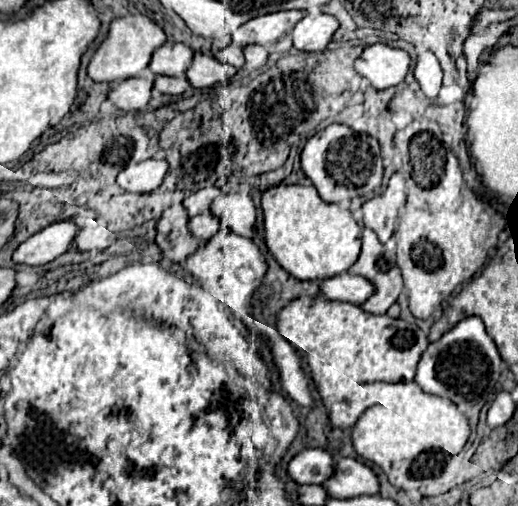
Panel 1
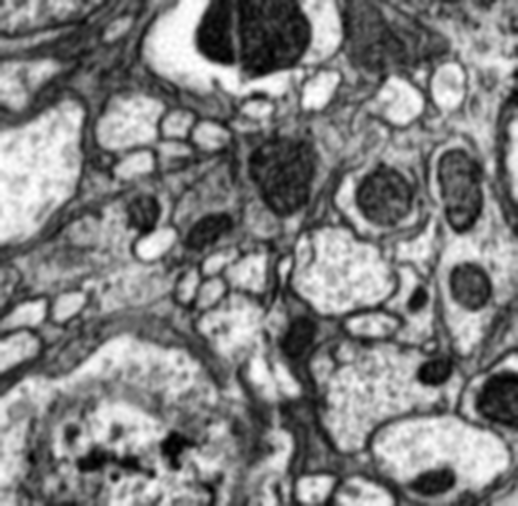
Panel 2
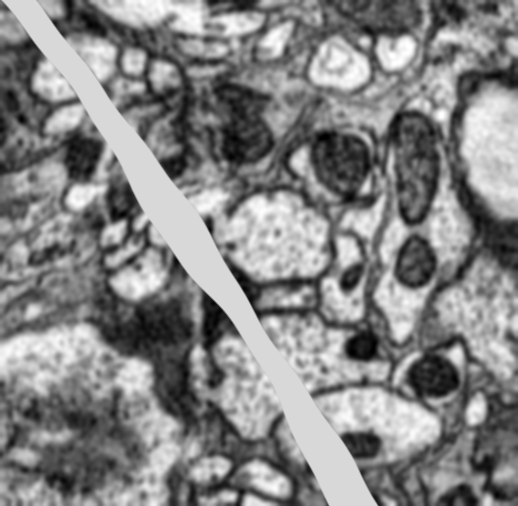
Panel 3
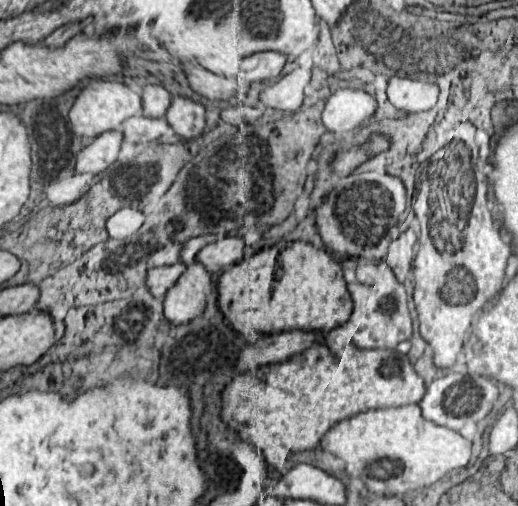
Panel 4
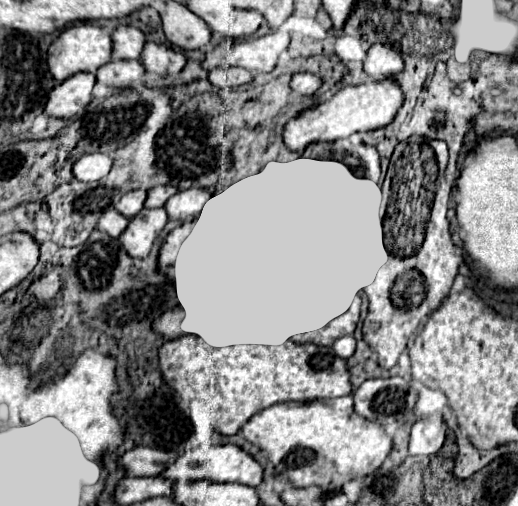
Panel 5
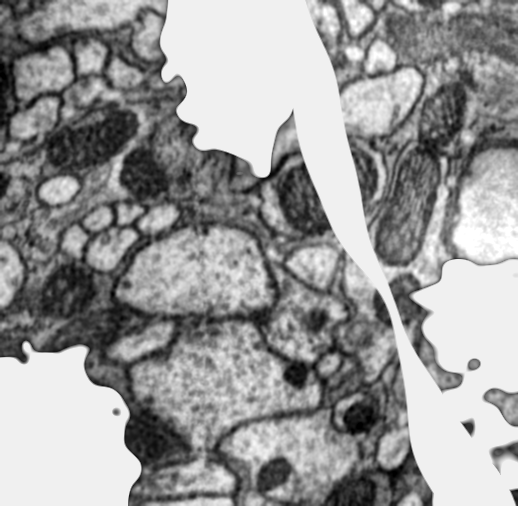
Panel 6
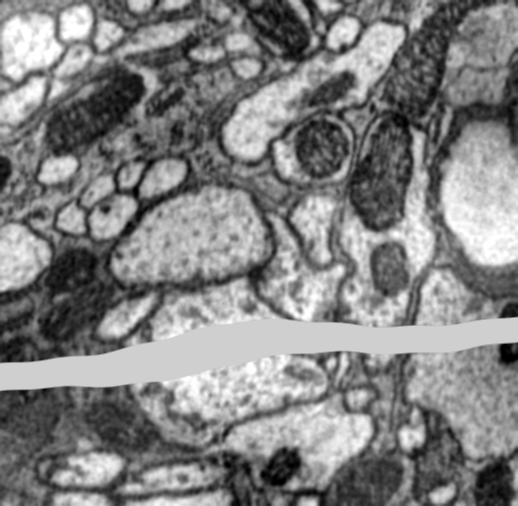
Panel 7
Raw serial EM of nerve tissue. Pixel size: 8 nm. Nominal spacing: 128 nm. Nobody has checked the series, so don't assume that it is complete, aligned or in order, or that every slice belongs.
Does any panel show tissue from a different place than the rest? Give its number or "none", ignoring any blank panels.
none

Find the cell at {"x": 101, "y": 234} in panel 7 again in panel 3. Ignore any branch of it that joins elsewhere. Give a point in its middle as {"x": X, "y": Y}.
{"x": 141, "y": 279}

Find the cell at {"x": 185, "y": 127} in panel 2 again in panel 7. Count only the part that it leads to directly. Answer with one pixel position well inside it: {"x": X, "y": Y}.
{"x": 76, "y": 23}

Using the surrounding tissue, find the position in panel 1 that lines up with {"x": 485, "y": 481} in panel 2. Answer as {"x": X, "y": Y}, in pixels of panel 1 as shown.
{"x": 454, "y": 471}

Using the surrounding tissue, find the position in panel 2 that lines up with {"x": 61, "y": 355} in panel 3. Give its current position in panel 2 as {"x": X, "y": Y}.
{"x": 128, "y": 398}

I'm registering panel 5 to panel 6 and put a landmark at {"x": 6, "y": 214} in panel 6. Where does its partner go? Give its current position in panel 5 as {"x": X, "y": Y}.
{"x": 28, "y": 190}

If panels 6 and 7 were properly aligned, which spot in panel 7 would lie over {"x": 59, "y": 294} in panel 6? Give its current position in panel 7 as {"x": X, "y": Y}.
{"x": 75, "y": 267}

